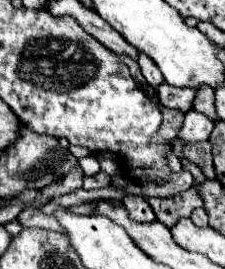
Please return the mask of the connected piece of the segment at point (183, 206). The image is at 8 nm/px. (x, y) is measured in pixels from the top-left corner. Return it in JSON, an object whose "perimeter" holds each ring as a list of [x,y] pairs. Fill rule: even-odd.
{"perimeter":[[[197,188],[185,190],[185,194],[175,194],[173,198],[143,198],[153,208],[159,222],[167,228],[173,228],[181,216],[191,216],[191,212],[203,206],[203,200],[197,194]]]}

